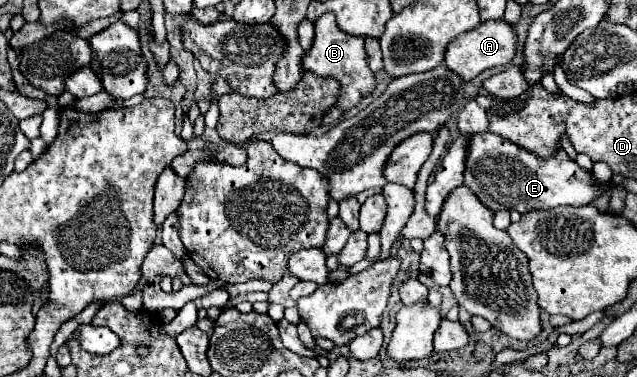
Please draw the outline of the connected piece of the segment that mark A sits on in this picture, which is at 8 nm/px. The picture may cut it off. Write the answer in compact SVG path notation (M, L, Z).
M503 19L497 21L485 21L477 29L459 35L453 39L445 51L445 65L459 73L465 81L471 81L477 77L481 71L491 69L491 67L501 67L511 63L511 59L517 53L517 33L511 23L503 23Z

